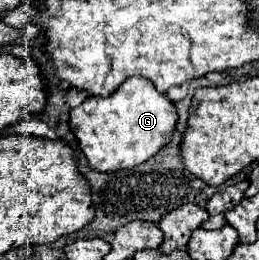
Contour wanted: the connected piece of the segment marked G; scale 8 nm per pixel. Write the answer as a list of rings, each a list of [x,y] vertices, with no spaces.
[[[128,78],[110,98],[86,98],[80,106],[72,108],[70,130],[90,168],[116,172],[146,162],[170,142],[176,118],[174,104],[154,90],[146,78]]]

